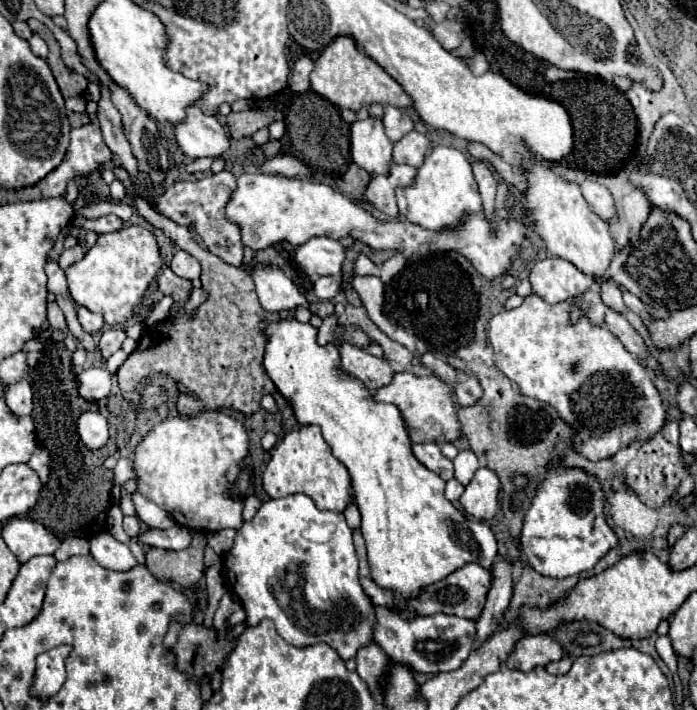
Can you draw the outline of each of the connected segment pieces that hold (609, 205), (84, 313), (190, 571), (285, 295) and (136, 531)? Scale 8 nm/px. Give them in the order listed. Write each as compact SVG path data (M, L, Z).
M584 181L582 183L582 193L590 205L590 209L606 223L614 221L618 215L616 215L616 203L610 195L610 191L598 183L592 183L592 181Z
M78 307L78 321L80 321L80 325L84 327L84 331L88 331L88 333L92 333L92 331L98 333L98 331L102 329L102 325L104 325L102 315L92 313L92 311L88 311L86 307Z
M192 543L184 551L150 547L146 551L146 569L162 583L178 583L182 589L192 589L206 569L204 547L206 543Z
M262 267L252 271L256 293L266 311L296 309L298 305L308 307L308 301L300 295L292 279L278 267Z
M124 517L124 531L130 539L138 537L140 535L140 521L138 517Z

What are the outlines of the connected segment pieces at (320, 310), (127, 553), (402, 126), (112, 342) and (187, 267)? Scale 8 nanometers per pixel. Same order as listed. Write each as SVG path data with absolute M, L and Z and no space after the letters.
M320 301L320 303L310 303L310 311L312 315L318 315L318 317L326 317L326 315L332 315L334 311L334 305L331 301Z
M98 533L90 539L90 555L110 571L130 571L138 565L130 547L110 533Z
M386 105L384 107L384 117L382 117L382 123L384 123L384 129L386 129L386 135L390 141L396 141L400 139L402 135L406 135L408 131L414 129L414 121L398 107L392 107L392 105Z
M114 327L114 329L104 331L102 337L100 337L100 343L98 343L102 357L108 359L114 351L118 351L122 347L124 339L126 339L126 333L122 331L122 327Z
M178 251L174 255L174 259L170 261L170 269L188 281L194 281L200 277L200 263L196 257L192 257L188 251Z

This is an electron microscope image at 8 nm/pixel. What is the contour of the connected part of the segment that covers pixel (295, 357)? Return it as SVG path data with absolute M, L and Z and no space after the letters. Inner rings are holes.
M282 319L270 323L264 329L268 337L264 367L278 387L278 391L290 401L296 419L302 425L320 425L326 443L330 445L334 457L348 469L354 503L362 515L362 535L366 539L368 563L372 569L372 579L380 587L394 589L400 599L418 595L428 583L440 581L458 569L458 561L482 561L484 569L490 569L496 559L496 539L490 527L470 515L458 511L444 497L444 479L434 471L426 469L410 449L410 437L406 433L402 415L396 405L376 403L368 389L356 379L338 369L340 353L336 345L318 345L316 333L310 323L298 323L296 319Z

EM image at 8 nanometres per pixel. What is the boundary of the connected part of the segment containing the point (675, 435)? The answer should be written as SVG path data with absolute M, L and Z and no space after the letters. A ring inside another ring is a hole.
M668 421L662 429L662 435L666 441L670 441L672 445L678 445L678 439L680 439L680 433L678 433L678 423L676 421Z

